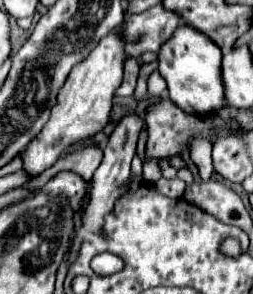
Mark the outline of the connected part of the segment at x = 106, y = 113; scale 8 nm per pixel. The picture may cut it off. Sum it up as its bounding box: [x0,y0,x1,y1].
[22,30,126,178]

